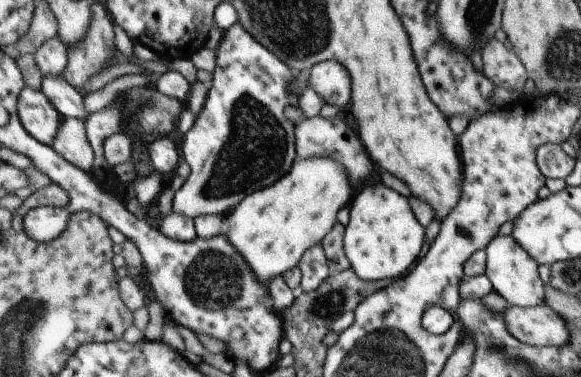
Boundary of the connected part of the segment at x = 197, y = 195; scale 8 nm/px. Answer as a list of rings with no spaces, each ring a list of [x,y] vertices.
[[[240,22],[223,33],[217,53],[217,69],[213,73],[212,86],[204,108],[192,128],[185,133],[181,144],[183,158],[190,166],[190,174],[172,199],[172,211],[183,213],[193,220],[209,214],[226,216],[252,193],[271,187],[287,175],[298,157],[296,124],[285,117],[285,109],[289,105],[298,106],[300,102],[297,93],[289,89],[291,83],[298,81],[297,73],[260,43]]]

